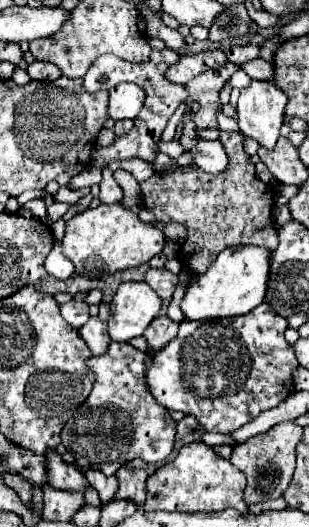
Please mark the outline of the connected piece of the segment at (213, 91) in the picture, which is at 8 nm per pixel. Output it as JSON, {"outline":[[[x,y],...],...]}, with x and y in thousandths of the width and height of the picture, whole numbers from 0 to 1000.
{"outline":[[[735,118],[728,125],[715,125],[702,133],[657,137],[650,144],[631,144],[612,159],[599,159],[612,186],[644,197],[644,213],[631,220],[631,235],[644,243],[696,243],[702,239],[702,209],[715,205],[709,171],[767,133],[773,133],[767,121]]]}

